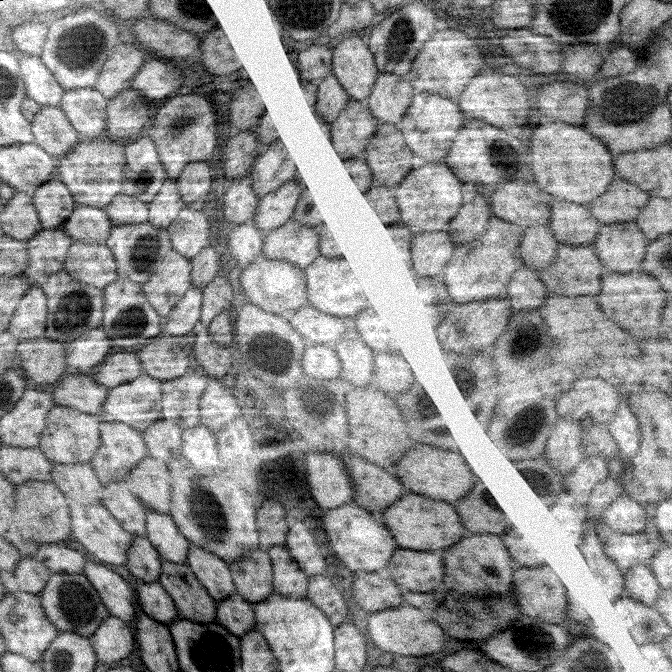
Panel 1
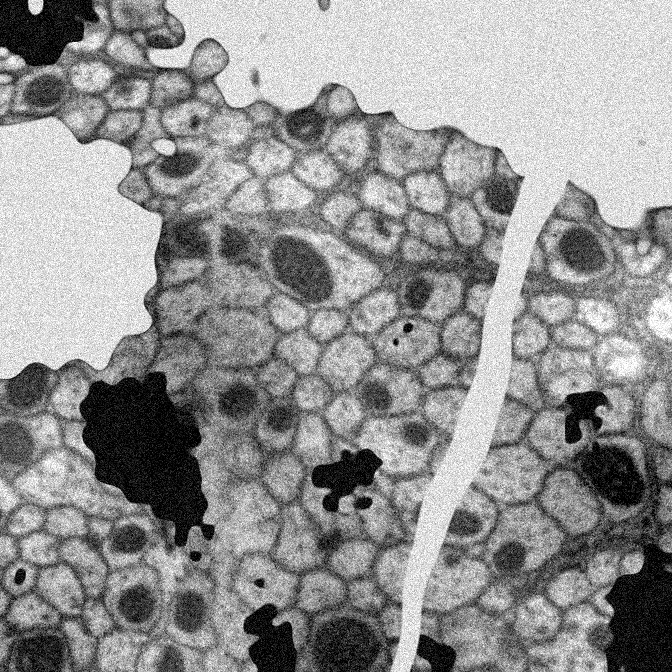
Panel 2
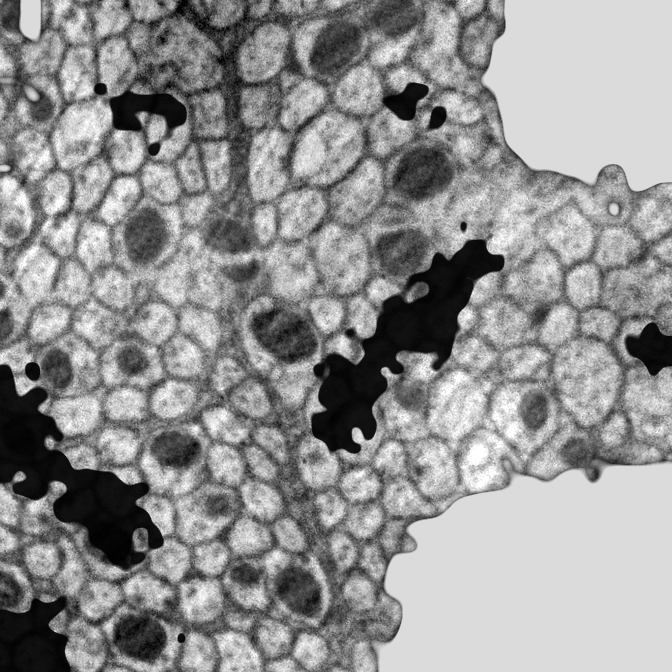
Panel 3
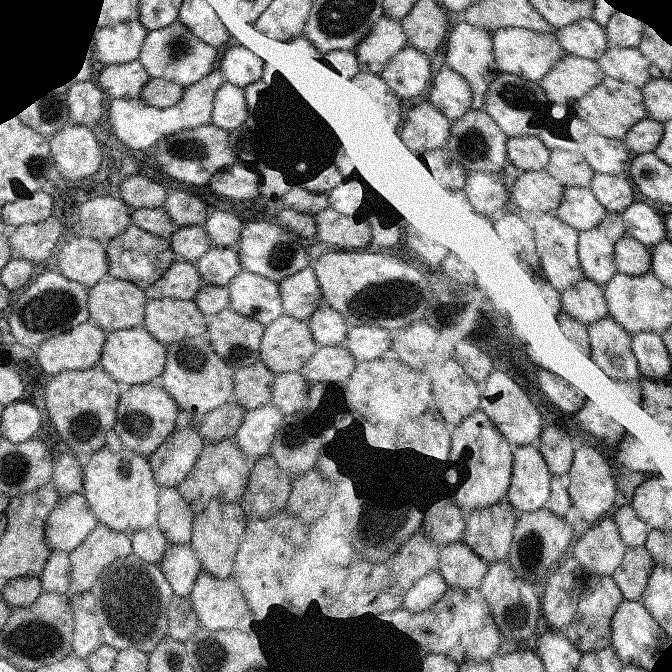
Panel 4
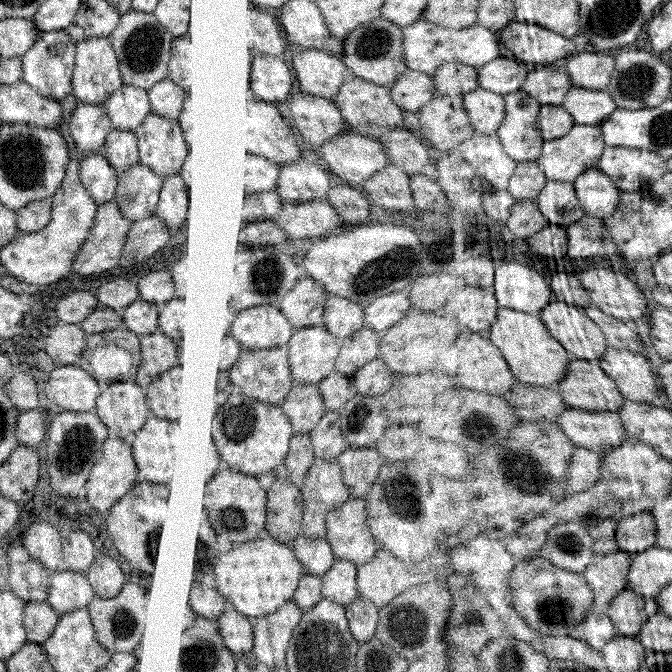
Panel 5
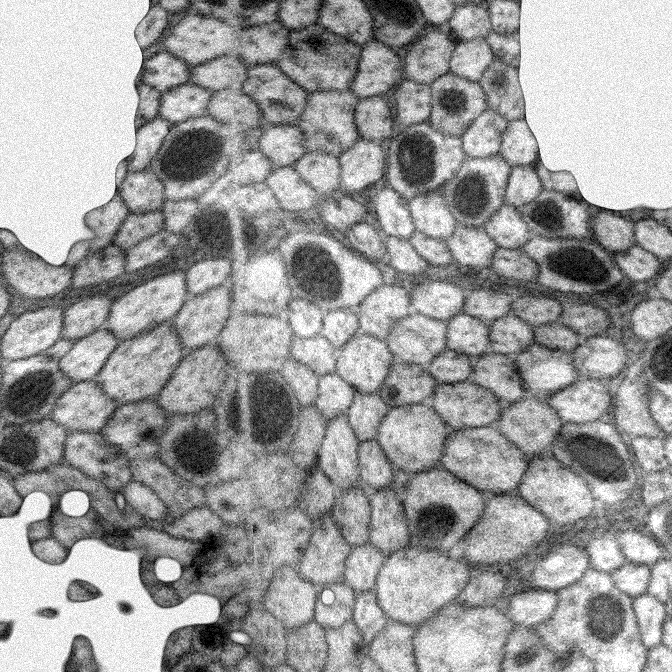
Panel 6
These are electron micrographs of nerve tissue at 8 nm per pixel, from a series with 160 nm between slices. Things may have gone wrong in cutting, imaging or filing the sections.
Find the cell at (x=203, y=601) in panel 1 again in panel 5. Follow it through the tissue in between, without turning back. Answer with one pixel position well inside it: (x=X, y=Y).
(x=554, y=123)

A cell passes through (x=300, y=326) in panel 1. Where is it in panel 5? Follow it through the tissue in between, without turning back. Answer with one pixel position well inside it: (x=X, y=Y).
(x=344, y=319)

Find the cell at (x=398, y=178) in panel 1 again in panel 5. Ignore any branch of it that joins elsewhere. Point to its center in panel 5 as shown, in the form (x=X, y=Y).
(x=169, y=394)

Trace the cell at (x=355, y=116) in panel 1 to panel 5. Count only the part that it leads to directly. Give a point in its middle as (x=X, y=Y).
(x=156, y=352)

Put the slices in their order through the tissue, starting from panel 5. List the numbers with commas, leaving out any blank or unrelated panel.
5, 4, 2, 3, 6, 1

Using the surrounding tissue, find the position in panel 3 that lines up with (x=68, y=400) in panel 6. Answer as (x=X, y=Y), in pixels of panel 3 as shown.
(x=355, y=76)

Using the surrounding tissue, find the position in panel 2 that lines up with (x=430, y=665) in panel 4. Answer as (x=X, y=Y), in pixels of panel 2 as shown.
(x=71, y=519)

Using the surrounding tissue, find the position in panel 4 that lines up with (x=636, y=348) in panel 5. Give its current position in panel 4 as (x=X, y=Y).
(x=562, y=524)

